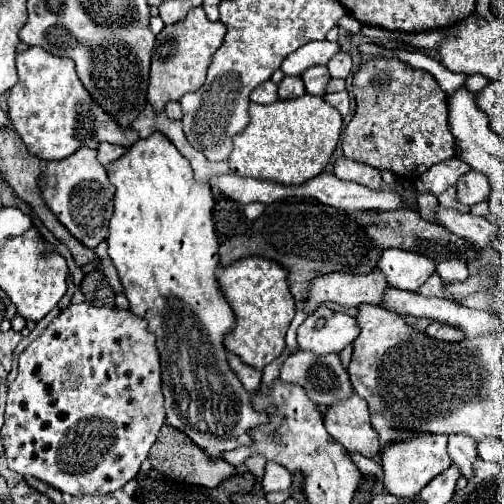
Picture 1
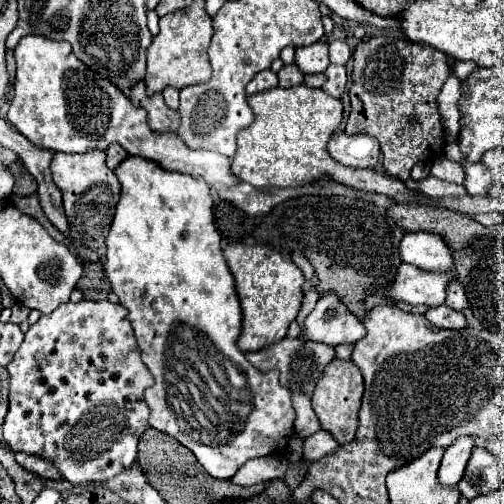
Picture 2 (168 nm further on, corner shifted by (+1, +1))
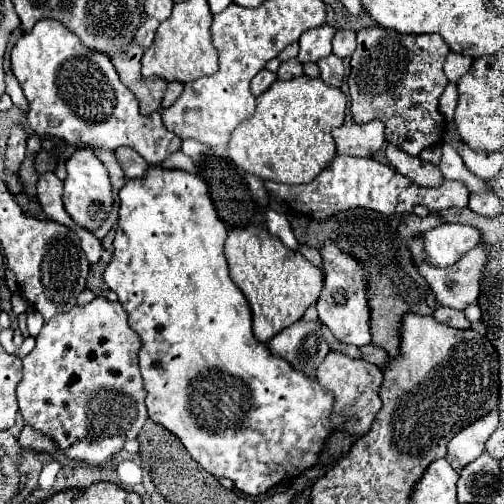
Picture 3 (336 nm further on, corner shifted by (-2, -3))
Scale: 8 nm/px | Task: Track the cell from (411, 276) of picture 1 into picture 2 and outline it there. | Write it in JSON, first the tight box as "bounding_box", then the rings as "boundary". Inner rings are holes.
{"bounding_box":[400,233,454,273],"boundary":[[[406,233],[400,241],[400,259],[430,273],[444,273],[454,267],[448,245],[432,233]]]}

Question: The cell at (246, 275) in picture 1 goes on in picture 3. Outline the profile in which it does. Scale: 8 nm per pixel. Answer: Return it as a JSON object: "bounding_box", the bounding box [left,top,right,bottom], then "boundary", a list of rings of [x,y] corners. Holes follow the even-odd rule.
{"bounding_box":[225,225,321,341],"boundary":[[[259,225],[233,227],[225,241],[225,257],[231,279],[249,299],[253,311],[253,333],[259,341],[269,341],[281,329],[301,319],[305,309],[313,305],[321,293],[321,269],[309,263],[299,251],[285,247],[275,235]]]}

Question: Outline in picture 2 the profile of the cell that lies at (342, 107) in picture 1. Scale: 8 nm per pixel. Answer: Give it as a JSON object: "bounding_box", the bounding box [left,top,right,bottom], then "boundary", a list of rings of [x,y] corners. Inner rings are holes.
{"bounding_box":[322,65,348,99],"boundary":[[[330,65],[330,67],[326,69],[326,77],[328,77],[328,81],[324,83],[322,89],[324,89],[328,95],[332,95],[332,97],[342,99],[344,91],[346,91],[346,81],[348,81],[348,77],[346,77],[346,67]]]}

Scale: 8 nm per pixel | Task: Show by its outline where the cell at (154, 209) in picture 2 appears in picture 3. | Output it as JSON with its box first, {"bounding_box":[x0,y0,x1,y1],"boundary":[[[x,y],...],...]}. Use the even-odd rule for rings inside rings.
{"bounding_box":[105,167,333,495],"boundary":[[[151,167],[149,169],[149,173],[147,173],[147,177],[143,177],[143,179],[129,179],[125,185],[123,185],[123,189],[119,191],[119,197],[121,197],[121,211],[119,211],[119,221],[117,221],[117,233],[115,233],[115,241],[113,241],[113,245],[115,245],[115,251],[113,251],[113,259],[111,259],[111,263],[107,265],[107,269],[105,269],[105,283],[107,283],[107,287],[111,289],[111,291],[115,291],[117,295],[119,295],[119,303],[123,305],[123,309],[127,311],[127,321],[129,321],[129,325],[137,331],[137,335],[141,337],[141,349],[139,349],[139,367],[141,367],[141,375],[143,375],[143,379],[145,379],[145,389],[147,389],[147,409],[149,409],[149,417],[153,419],[153,421],[157,421],[159,425],[163,425],[165,429],[169,429],[173,435],[177,435],[179,437],[179,441],[183,443],[183,447],[189,451],[189,455],[203,467],[203,469],[207,469],[211,475],[215,475],[215,477],[227,477],[227,479],[231,479],[233,481],[233,485],[239,489],[239,491],[243,491],[245,495],[263,495],[263,493],[267,493],[269,489],[273,489],[275,485],[279,485],[281,481],[287,481],[287,479],[295,479],[297,475],[301,475],[303,471],[307,471],[307,469],[311,469],[317,461],[319,461],[319,455],[321,455],[321,451],[323,451],[323,447],[325,447],[325,443],[327,443],[327,439],[333,435],[333,423],[331,423],[331,415],[333,415],[333,393],[329,391],[329,389],[325,389],[325,387],[321,387],[319,383],[317,383],[317,379],[313,379],[313,377],[309,377],[309,375],[305,375],[305,373],[301,373],[301,371],[295,371],[291,365],[289,365],[289,361],[285,361],[283,357],[277,357],[277,355],[273,355],[271,351],[269,351],[269,347],[263,343],[263,341],[257,341],[255,339],[255,335],[253,335],[253,319],[251,319],[251,307],[249,307],[249,301],[247,301],[247,297],[243,295],[243,291],[231,281],[231,277],[229,277],[229,269],[227,269],[227,259],[225,259],[225,255],[223,255],[223,243],[225,243],[225,239],[227,239],[227,229],[225,229],[225,223],[219,219],[219,215],[217,215],[217,211],[215,211],[215,207],[213,207],[213,203],[211,203],[211,197],[209,197],[209,189],[207,189],[207,185],[203,183],[203,179],[201,177],[197,177],[197,175],[193,175],[193,173],[187,173],[187,171],[179,171],[179,169],[161,169],[161,167]]]}

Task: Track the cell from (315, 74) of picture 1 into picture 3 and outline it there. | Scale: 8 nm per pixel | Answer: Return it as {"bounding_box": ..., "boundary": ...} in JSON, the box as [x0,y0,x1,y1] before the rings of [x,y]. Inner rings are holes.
{"bounding_box":[297,23,335,63],"boundary":[[[327,23],[305,31],[299,39],[301,47],[299,47],[297,59],[305,63],[305,61],[319,61],[321,57],[327,57],[331,53],[333,35],[335,35],[335,29]]]}

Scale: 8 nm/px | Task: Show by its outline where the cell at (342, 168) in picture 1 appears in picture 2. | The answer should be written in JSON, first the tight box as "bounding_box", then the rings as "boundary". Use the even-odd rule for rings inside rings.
{"bounding_box":[328,135,380,169],"boundary":[[[334,135],[328,143],[328,153],[342,165],[352,169],[374,169],[380,159],[380,145],[366,135]]]}

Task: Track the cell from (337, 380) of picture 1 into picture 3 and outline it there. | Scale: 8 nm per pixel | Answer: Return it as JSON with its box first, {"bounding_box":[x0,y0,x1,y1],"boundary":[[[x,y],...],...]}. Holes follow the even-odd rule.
{"bounding_box":[269,319,329,375],"boundary":[[[299,319],[293,325],[279,331],[271,341],[269,349],[273,355],[285,357],[297,371],[315,375],[319,363],[329,353],[329,345],[323,337],[323,323],[319,319]]]}

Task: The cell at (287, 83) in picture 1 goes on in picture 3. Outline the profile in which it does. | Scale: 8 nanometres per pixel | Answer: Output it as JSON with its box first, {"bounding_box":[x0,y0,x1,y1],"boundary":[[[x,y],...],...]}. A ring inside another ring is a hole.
{"bounding_box":[277,57,303,79],"boundary":[[[293,57],[289,61],[283,61],[279,71],[277,71],[279,79],[293,79],[293,77],[299,77],[299,75],[303,75],[303,65],[299,63],[297,57]]]}

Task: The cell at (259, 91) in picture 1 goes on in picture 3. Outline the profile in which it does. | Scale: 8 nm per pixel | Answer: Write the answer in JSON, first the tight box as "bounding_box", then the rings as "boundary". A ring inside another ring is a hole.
{"bounding_box":[251,69,277,97],"boundary":[[[267,69],[259,71],[259,73],[253,77],[253,81],[251,81],[251,93],[253,93],[255,97],[261,95],[263,91],[267,91],[267,89],[275,83],[275,79],[277,79],[275,73],[271,73],[271,71],[267,71]]]}

